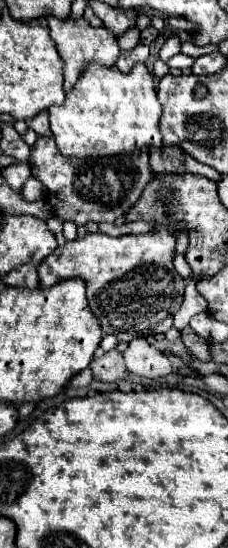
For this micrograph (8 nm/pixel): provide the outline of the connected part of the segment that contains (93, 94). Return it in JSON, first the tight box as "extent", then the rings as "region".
{"extent":[48,63,162,157],"region":[[[138,63],[130,75],[122,75],[116,67],[88,65],[64,105],[48,109],[54,141],[64,157],[116,157],[140,155],[144,149],[162,149],[160,133],[160,101],[154,91],[154,77],[144,63]]]}

